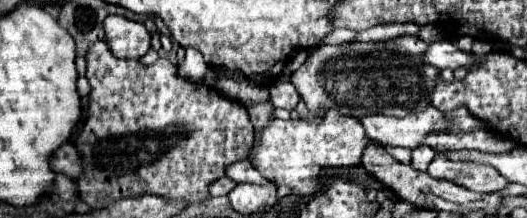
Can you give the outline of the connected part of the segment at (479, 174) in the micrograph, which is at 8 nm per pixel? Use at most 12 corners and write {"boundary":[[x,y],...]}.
{"boundary":[[438,153],[428,175],[483,193],[510,184],[492,165]]}

